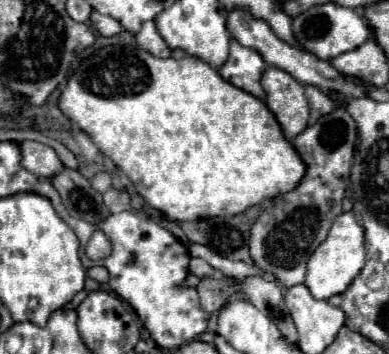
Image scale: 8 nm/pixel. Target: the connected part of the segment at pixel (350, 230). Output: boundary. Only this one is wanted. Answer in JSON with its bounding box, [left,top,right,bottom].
[305,212,365,300]

